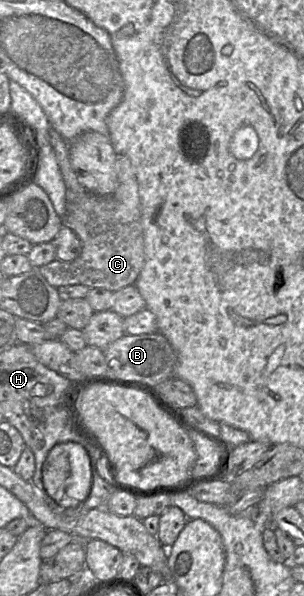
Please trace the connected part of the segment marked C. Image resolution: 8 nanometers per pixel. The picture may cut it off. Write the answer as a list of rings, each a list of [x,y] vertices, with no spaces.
[[[117,154],[116,170],[118,186],[112,194],[100,196],[87,191],[72,201],[66,200],[64,224],[80,239],[82,252],[73,261],[55,259],[39,268],[48,283],[55,288],[85,285],[89,288],[104,288],[114,293],[135,284],[145,264],[139,187],[127,156]]]

